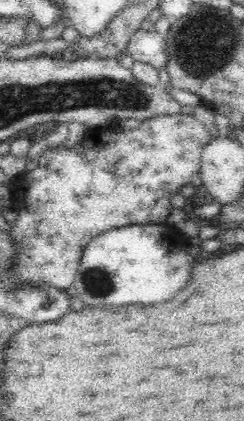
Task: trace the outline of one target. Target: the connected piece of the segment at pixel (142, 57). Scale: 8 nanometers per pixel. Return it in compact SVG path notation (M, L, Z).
M139 28L129 39L126 52L136 61L153 65L156 69L165 68L166 37L155 30L146 31Z

